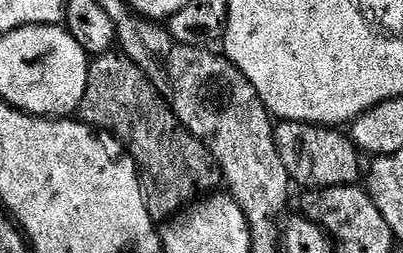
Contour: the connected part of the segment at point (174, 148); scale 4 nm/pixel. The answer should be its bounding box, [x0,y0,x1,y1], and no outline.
[78,51,221,223]

